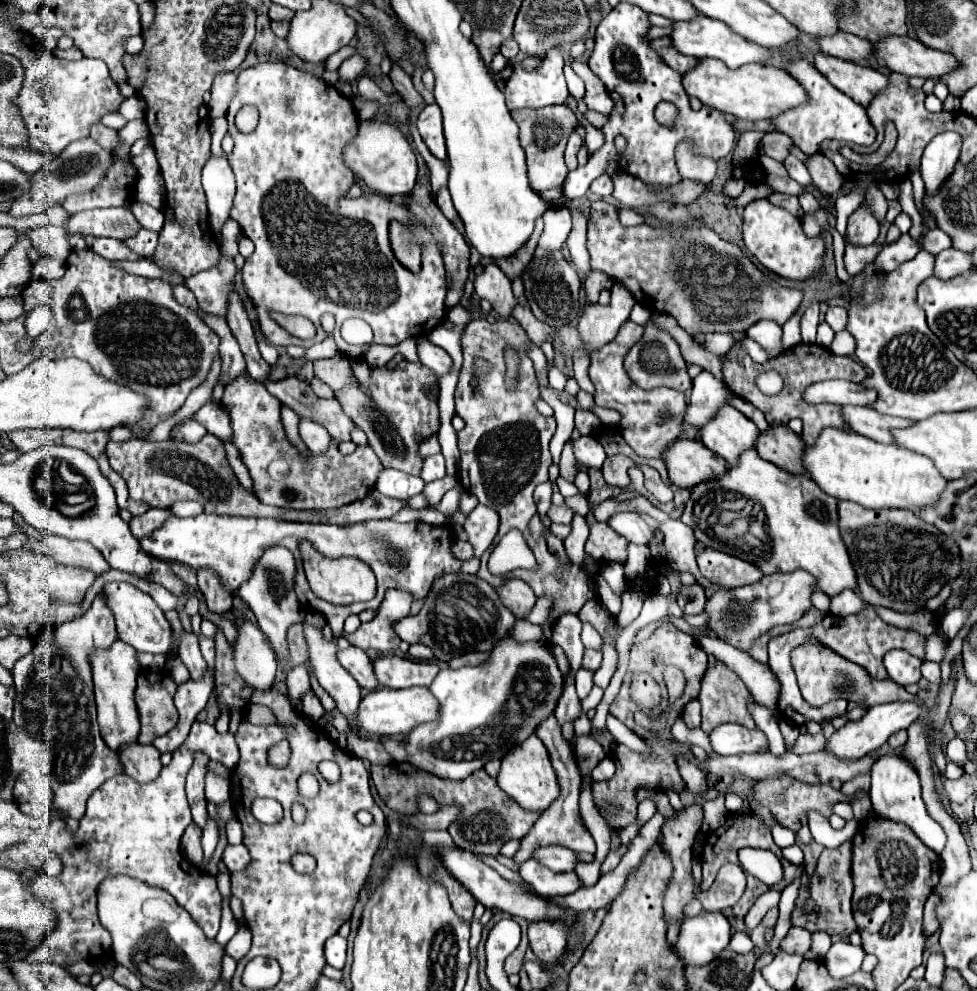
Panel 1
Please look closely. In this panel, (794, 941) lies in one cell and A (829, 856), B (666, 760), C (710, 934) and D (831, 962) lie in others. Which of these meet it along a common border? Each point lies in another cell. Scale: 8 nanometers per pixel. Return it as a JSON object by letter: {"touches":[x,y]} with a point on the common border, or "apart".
{"A":{"touches":[802,926]},"B":"apart","C":"apart","D":"apart"}

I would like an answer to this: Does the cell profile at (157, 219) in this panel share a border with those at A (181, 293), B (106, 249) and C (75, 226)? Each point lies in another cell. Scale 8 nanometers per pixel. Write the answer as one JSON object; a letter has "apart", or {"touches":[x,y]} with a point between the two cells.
{"A":"apart","B":"apart","C":{"touches":[135,217]}}

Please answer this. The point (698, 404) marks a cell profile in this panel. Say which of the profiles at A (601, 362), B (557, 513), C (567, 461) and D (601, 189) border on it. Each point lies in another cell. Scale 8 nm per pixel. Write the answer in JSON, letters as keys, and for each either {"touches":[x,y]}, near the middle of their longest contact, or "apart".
{"A":{"touches":[683,412]},"B":"apart","C":"apart","D":"apart"}

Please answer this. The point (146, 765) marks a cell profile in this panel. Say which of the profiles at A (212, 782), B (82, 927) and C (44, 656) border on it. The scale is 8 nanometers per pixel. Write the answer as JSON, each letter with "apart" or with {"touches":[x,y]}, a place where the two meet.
{"A":"apart","B":{"touches":[140,782]},"C":{"touches":[120,762]}}

